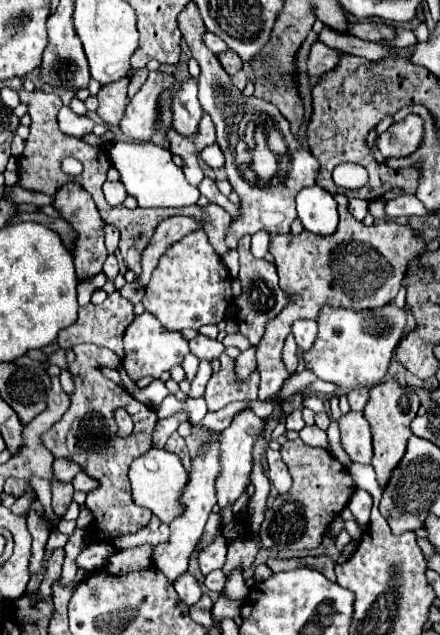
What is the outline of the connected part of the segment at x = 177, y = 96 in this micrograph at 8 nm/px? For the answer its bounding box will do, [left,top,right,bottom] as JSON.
[172,78,202,134]

